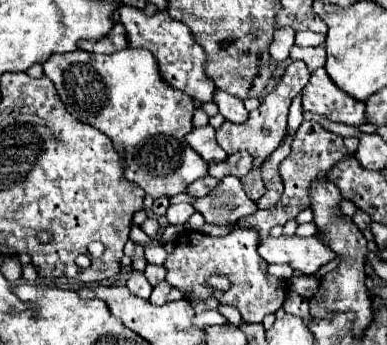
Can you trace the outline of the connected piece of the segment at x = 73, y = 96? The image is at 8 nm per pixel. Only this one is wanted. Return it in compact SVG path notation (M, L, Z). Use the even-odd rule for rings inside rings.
M124 48L108 56L86 50L56 54L44 62L44 74L54 82L72 116L108 134L116 150L122 152L124 176L148 196L172 198L208 174L208 164L186 142L186 134L194 130L194 102L162 78L152 52Z

